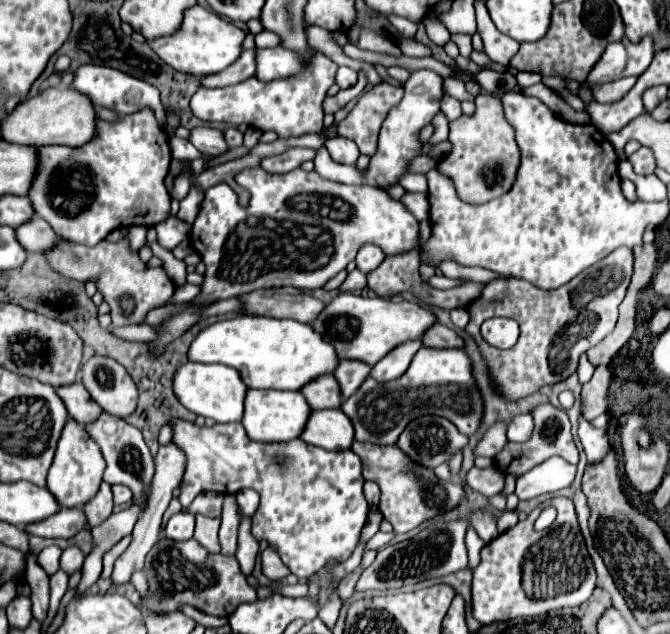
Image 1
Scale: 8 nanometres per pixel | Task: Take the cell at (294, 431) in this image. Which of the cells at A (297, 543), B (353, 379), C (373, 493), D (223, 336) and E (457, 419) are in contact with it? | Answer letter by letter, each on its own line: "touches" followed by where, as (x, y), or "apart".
A: touches (262, 441)
B: apart
C: apart
D: touches (275, 388)
E: apart

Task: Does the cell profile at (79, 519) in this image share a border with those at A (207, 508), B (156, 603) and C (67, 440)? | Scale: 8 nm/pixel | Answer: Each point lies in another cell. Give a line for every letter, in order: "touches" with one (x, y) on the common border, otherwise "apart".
A: apart
B: apart
C: touches (70, 507)

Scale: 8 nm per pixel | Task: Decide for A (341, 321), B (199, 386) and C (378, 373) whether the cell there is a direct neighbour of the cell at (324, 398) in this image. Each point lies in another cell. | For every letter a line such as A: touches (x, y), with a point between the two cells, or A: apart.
A: apart
B: apart
C: apart

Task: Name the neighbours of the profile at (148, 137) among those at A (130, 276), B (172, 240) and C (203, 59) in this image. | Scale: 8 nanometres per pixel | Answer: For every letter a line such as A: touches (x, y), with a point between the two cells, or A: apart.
A: touches (83, 243)
B: touches (163, 220)
C: apart

